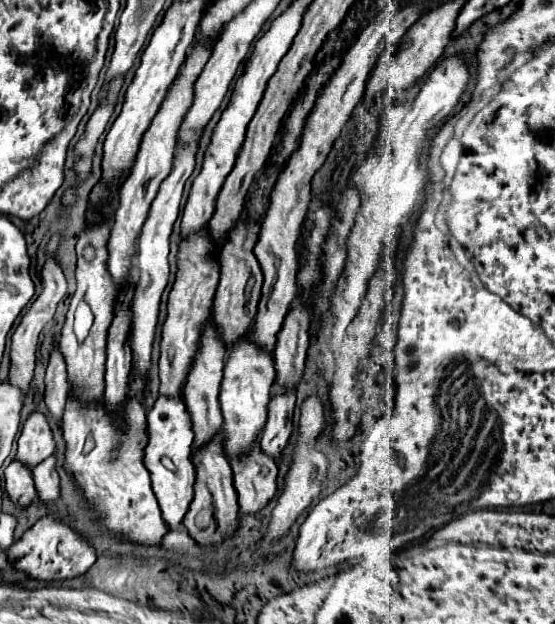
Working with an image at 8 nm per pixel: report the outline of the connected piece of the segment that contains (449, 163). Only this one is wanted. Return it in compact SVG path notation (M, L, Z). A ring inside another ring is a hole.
M456 136L450 141L440 157L440 161L443 161L443 169L446 177L453 177L456 168L460 162L460 158L463 152L463 148L460 142L460 138Z

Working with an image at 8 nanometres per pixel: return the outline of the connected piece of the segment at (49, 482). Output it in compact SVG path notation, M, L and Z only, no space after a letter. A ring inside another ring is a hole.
M48 456L40 466L32 468L32 476L36 482L36 492L42 502L54 502L60 498L58 488L58 472L56 472L56 456Z

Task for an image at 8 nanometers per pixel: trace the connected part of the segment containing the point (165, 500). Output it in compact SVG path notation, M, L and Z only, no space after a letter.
M160 396L154 408L148 412L148 446L144 450L144 466L152 476L152 490L162 510L164 522L176 530L182 522L194 492L194 466L190 462L190 452L194 444L192 418L188 414L184 396L164 398Z

